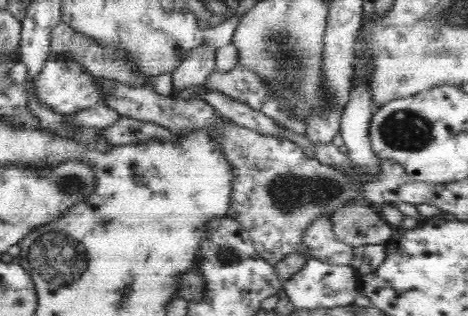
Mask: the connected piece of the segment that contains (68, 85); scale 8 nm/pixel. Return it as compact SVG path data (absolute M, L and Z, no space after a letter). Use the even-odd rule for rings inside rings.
M50 57L43 65L43 71L33 79L33 94L47 108L55 110L58 114L70 115L101 104L101 94L97 94L97 82L94 81L96 78L85 72L83 66L79 66L75 60Z

